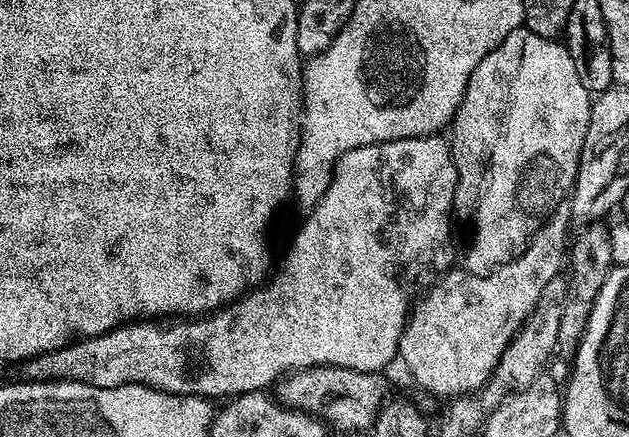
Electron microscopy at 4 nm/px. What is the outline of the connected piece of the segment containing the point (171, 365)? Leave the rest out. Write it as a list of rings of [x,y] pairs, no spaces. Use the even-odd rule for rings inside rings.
[[[438,134],[404,138],[403,140],[389,140],[383,144],[369,144],[368,146],[360,146],[356,150],[348,150],[338,159],[338,165],[334,167],[332,182],[320,198],[320,202],[305,213],[306,221],[299,226],[298,233],[295,234],[294,241],[290,244],[282,269],[275,276],[273,273],[265,286],[259,286],[235,300],[233,304],[228,304],[225,308],[203,315],[201,318],[182,318],[177,322],[162,322],[159,323],[162,324],[159,328],[154,325],[157,324],[154,322],[127,322],[120,328],[113,328],[110,332],[105,332],[102,336],[75,339],[73,342],[64,345],[63,348],[45,352],[25,361],[21,365],[22,372],[26,375],[23,377],[30,382],[75,380],[81,384],[96,386],[97,388],[119,388],[125,384],[143,384],[161,392],[171,392],[173,396],[201,396],[203,398],[226,396],[225,398],[237,398],[246,392],[261,392],[269,389],[270,383],[271,387],[275,382],[281,380],[287,372],[298,372],[301,368],[315,368],[318,364],[344,366],[361,372],[382,372],[398,356],[398,343],[402,337],[402,332],[406,328],[408,313],[412,308],[410,295],[417,288],[423,287],[422,289],[425,289],[455,267],[456,232],[452,227],[452,217],[454,216],[454,191],[457,181],[458,175],[454,165],[454,156],[450,152],[450,145]]]

